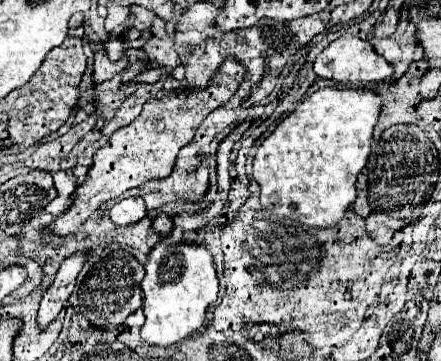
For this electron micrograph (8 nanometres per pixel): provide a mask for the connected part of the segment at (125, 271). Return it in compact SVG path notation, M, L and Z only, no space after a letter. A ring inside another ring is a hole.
M116 249L106 257L92 261L88 273L78 285L78 309L84 311L84 317L90 325L98 329L118 327L142 305L140 281L144 277L144 267L124 249Z

